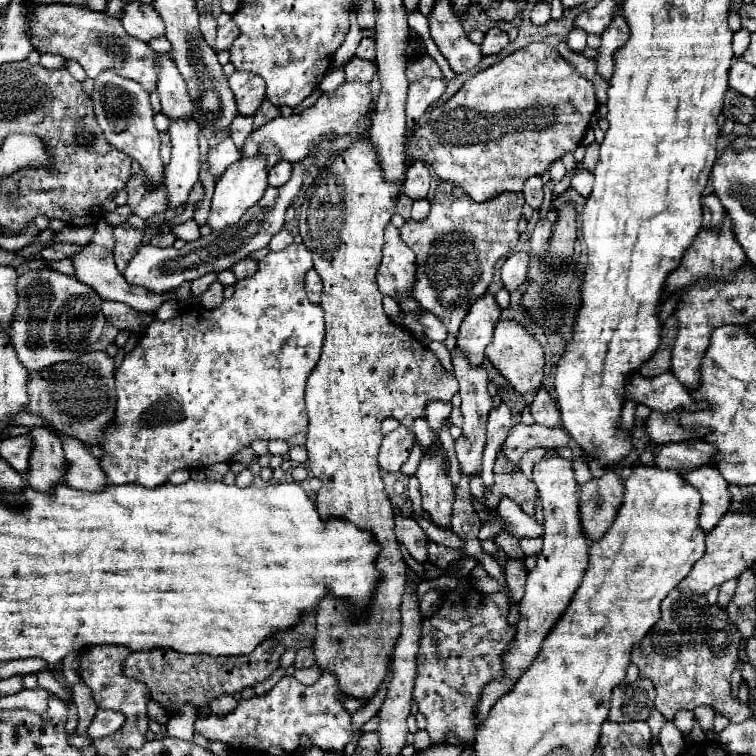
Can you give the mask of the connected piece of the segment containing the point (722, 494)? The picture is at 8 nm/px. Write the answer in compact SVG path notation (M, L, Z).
M702 466L692 472L682 472L682 478L694 488L698 488L698 492L702 494L700 524L702 530L708 534L730 508L732 496L728 492L728 482L716 468L710 466Z

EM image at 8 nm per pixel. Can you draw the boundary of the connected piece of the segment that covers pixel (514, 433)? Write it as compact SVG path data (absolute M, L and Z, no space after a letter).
M516 424L508 432L508 438L504 440L500 452L508 458L508 462L516 470L522 454L534 446L546 446L546 448L568 446L568 436L562 428L546 428L540 424L532 424L532 426Z

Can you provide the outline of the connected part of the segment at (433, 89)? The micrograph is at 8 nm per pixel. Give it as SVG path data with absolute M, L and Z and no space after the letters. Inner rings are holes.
M420 78L416 82L410 82L408 88L408 102L406 102L406 118L408 128L414 130L424 116L426 108L434 104L446 90L444 78Z

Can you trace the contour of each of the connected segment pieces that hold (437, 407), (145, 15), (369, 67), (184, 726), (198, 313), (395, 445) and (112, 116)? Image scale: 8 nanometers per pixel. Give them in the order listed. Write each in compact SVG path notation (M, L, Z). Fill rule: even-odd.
M430 402L426 406L426 420L434 432L440 432L440 428L448 422L450 410L452 410L450 402Z
M128 4L120 20L126 32L142 42L150 42L166 34L162 18L154 10L154 6L148 6L148 4Z
M352 58L352 60L346 64L344 72L346 72L346 80L348 80L348 82L350 82L350 80L366 80L366 82L370 82L370 80L374 78L374 74L376 74L376 64L370 62L370 60Z
M182 706L182 712L170 718L170 736L180 738L184 742L192 742L194 736L194 720L198 718L198 710L192 706Z
M290 244L284 250L270 252L258 262L258 272L250 278L238 280L236 292L230 300L224 300L216 310L204 310L200 306L194 306L186 310L184 314L162 322L154 320L142 334L142 340L138 346L124 356L118 372L116 372L116 394L118 394L118 408L116 408L116 426L106 430L106 440L104 440L104 450L106 456L100 460L102 468L106 468L106 476L110 484L140 484L146 488L154 488L160 484L168 482L168 476L180 468L186 470L200 470L208 468L216 462L228 462L234 452L238 452L244 446L250 446L254 440L288 440L290 436L298 432L306 432L308 416L304 408L304 386L314 370L320 350L322 350L322 340L324 340L324 312L320 306L312 304L304 292L304 276L312 268L312 254L304 244Z
M398 426L398 430L384 436L378 456L380 468L386 472L398 472L400 466L408 460L412 448L414 448L414 434L406 426Z
M106 70L96 78L92 102L98 124L110 144L140 162L146 184L160 186L164 180L164 164L160 160L160 132L154 126L154 112L148 100L148 92L138 82L126 80L116 72Z

